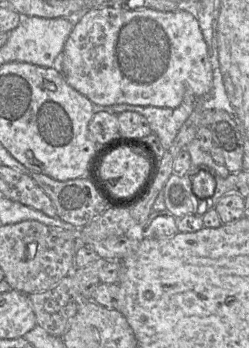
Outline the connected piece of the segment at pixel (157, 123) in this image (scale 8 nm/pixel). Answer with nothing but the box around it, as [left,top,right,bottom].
[94,104,193,150]

